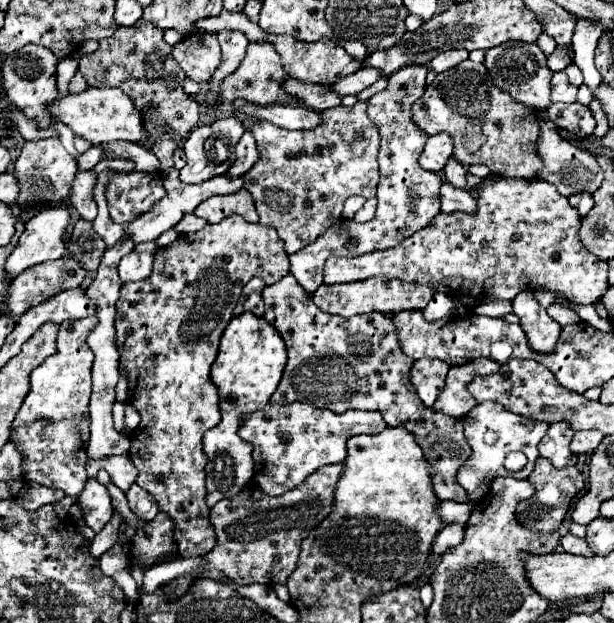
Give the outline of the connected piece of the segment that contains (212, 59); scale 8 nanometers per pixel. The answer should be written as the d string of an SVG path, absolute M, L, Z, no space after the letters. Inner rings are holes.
M216 32L184 36L178 44L174 44L172 56L194 82L208 82L222 62Z

